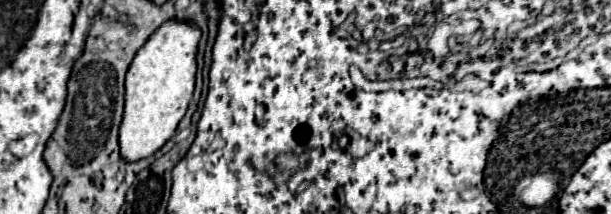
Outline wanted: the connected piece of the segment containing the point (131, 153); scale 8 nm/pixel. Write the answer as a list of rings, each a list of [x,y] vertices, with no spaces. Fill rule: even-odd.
[[[166,21],[136,53],[126,73],[124,117],[120,123],[120,155],[128,163],[154,155],[176,131],[194,93],[196,51],[200,31],[190,23]]]

